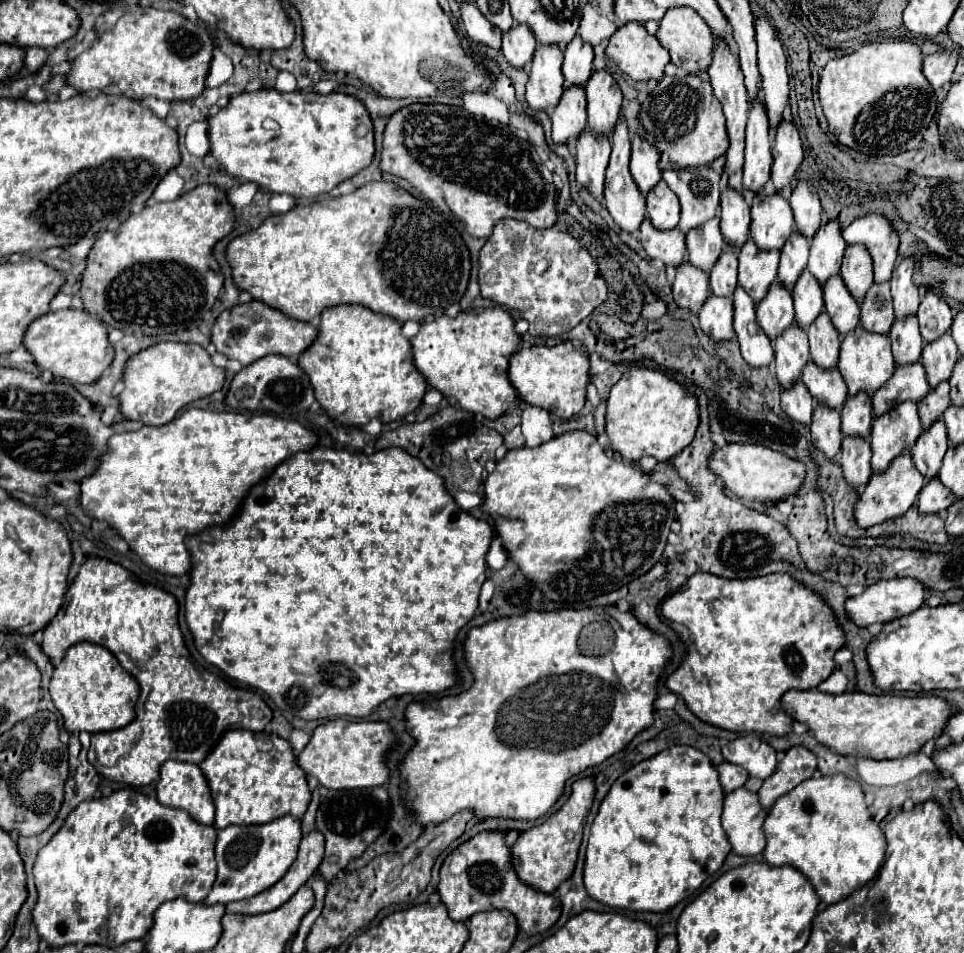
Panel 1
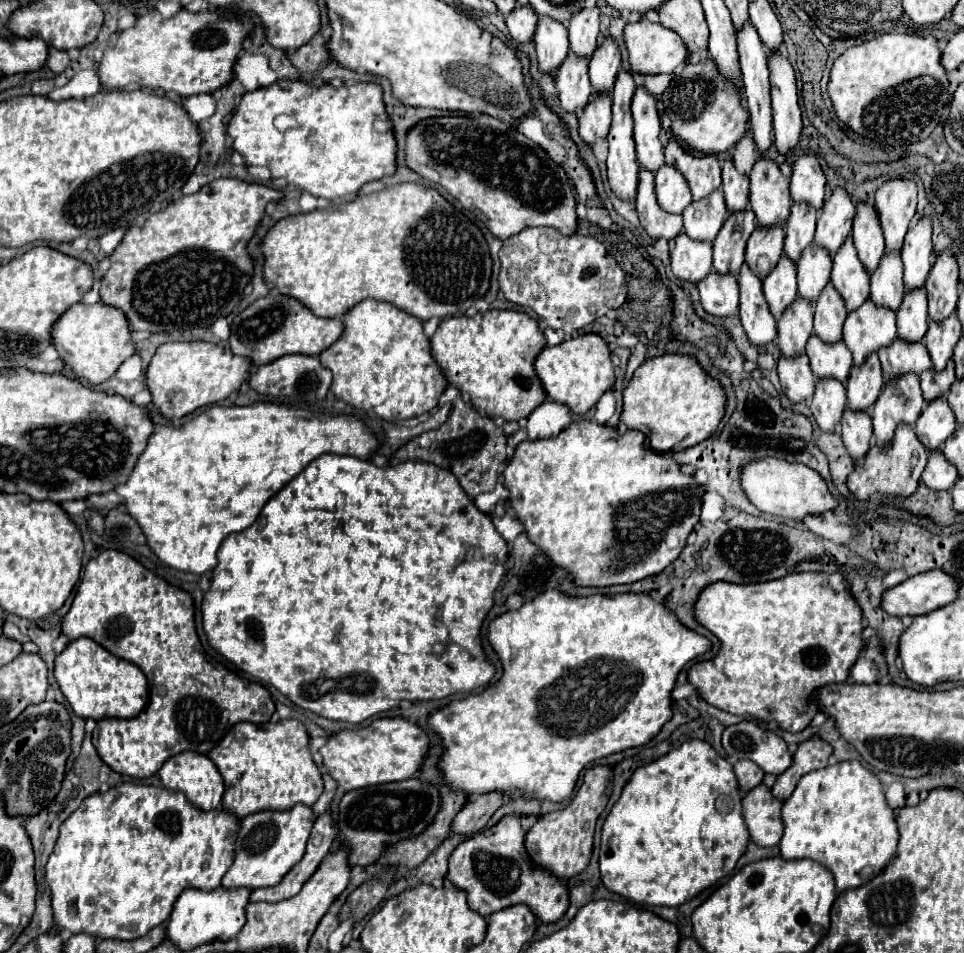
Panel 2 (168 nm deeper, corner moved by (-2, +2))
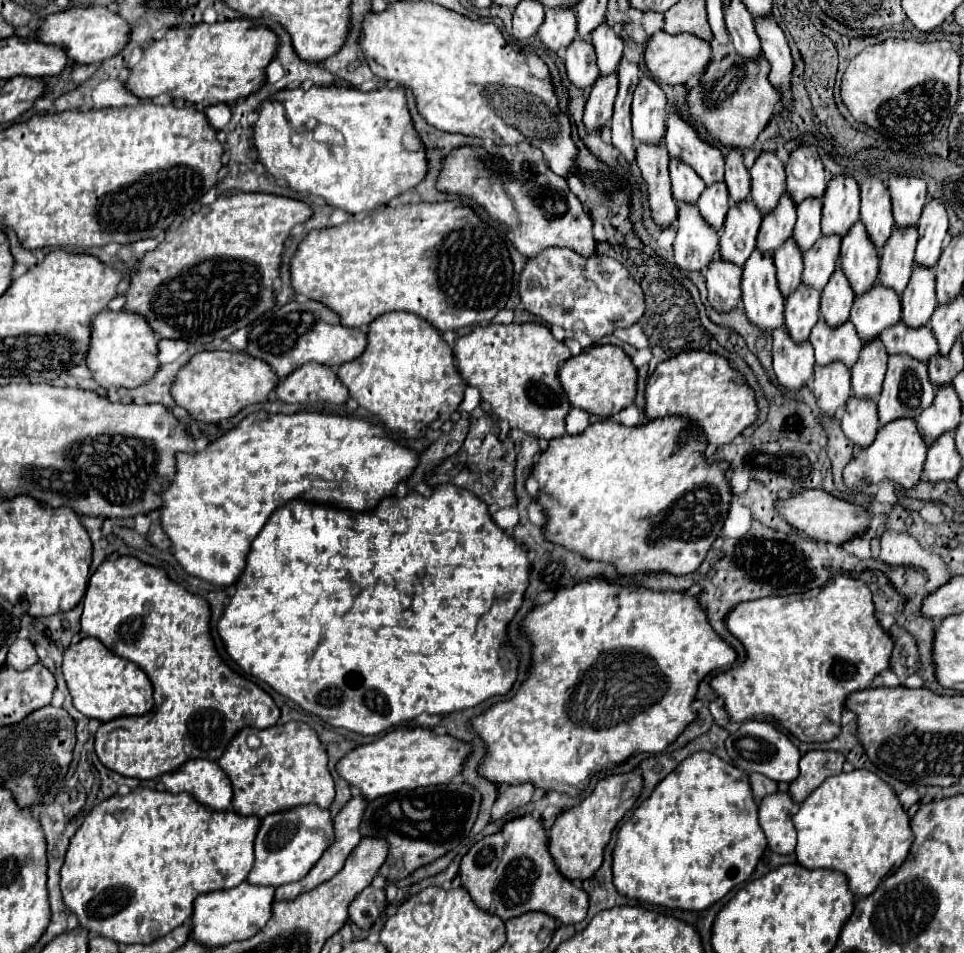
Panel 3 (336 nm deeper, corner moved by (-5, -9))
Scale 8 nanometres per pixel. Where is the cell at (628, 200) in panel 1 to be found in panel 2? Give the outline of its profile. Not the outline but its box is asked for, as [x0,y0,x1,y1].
[608,70,638,202]

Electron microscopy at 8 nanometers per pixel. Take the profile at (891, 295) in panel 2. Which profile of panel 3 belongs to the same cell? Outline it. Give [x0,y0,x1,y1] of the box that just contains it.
[879,227,917,295]

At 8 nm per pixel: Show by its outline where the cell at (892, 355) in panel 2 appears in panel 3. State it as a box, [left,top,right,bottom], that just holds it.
[879,323,937,363]

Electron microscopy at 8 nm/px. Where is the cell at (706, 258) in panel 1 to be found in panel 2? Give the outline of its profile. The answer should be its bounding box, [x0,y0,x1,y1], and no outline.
[684,190,728,240]

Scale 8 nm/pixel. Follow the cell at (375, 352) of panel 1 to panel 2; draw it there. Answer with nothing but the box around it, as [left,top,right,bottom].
[320,300,448,422]

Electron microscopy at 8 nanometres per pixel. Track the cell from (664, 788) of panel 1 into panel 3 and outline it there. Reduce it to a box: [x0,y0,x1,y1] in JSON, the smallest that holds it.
[613,753,765,911]

